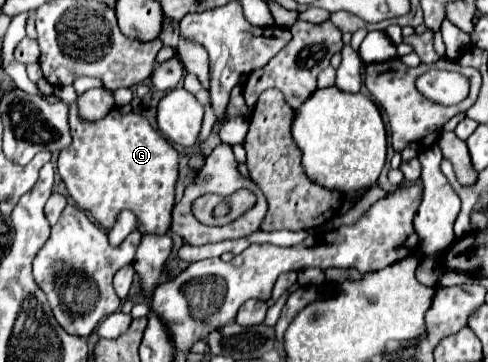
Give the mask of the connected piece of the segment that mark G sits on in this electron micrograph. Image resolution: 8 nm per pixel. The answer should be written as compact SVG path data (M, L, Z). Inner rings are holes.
M74 102L68 104L72 144L58 156L58 172L78 208L88 210L106 230L114 226L122 210L132 210L138 218L136 230L142 234L166 234L172 222L172 208L178 182L178 152L156 132L150 122L136 112L122 114L118 108L96 122L78 118Z

